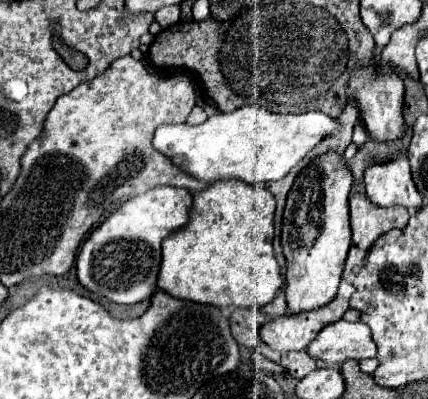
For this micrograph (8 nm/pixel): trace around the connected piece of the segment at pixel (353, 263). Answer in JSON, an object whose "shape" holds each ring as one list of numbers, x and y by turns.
{"shape":[[365,192,351,194,351,248,345,262,345,276,363,264,371,244,391,228,405,228,409,220,407,208,377,208,365,196]]}

